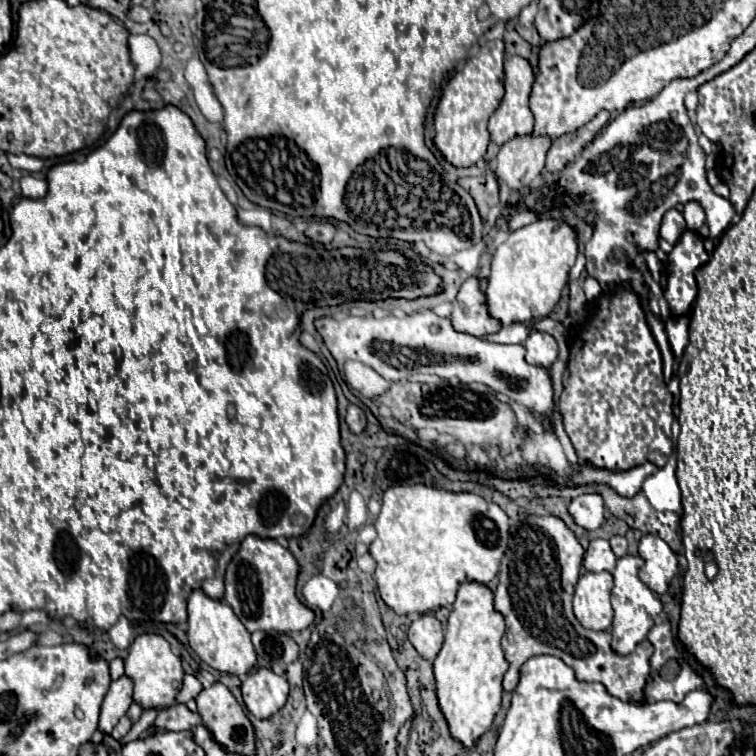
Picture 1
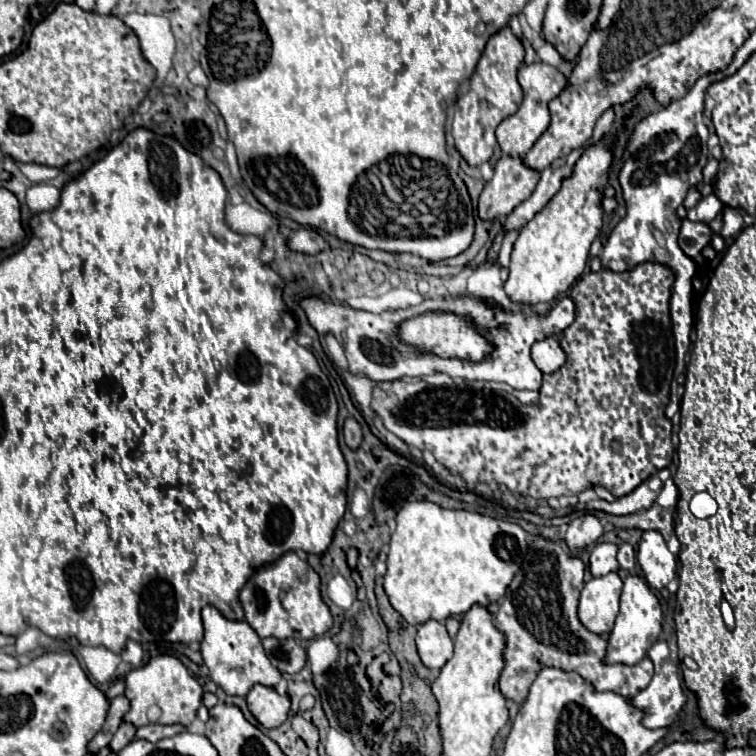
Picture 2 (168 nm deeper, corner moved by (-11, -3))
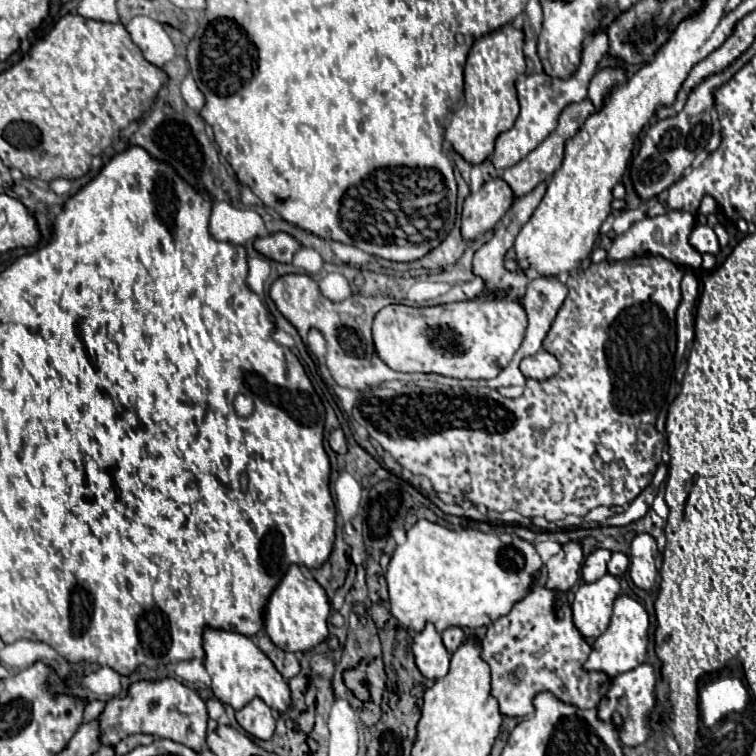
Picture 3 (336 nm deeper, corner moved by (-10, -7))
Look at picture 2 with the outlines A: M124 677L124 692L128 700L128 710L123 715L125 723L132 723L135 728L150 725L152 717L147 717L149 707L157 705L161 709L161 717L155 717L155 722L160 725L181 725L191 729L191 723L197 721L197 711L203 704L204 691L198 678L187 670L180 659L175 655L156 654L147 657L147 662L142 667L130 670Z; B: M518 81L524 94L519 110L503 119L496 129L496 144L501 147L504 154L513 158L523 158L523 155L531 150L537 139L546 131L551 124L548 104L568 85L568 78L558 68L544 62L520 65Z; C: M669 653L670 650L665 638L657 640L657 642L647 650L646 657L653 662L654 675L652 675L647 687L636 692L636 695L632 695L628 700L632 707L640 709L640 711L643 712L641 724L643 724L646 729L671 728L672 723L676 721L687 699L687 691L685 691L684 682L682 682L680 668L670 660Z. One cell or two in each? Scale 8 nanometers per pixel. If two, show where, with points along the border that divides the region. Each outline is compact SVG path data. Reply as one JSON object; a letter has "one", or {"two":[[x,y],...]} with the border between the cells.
{"A":"one","B":"one","C":"one"}

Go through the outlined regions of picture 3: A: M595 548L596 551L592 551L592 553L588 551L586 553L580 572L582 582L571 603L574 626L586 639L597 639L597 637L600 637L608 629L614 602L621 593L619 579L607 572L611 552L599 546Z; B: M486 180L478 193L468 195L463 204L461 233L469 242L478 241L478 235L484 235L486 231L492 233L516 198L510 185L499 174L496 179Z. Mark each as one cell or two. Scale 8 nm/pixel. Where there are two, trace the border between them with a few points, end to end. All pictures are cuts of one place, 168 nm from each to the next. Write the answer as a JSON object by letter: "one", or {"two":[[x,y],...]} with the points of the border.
{"A":{"two":[[606,571],[594,582],[582,581]]},"B":"one"}

